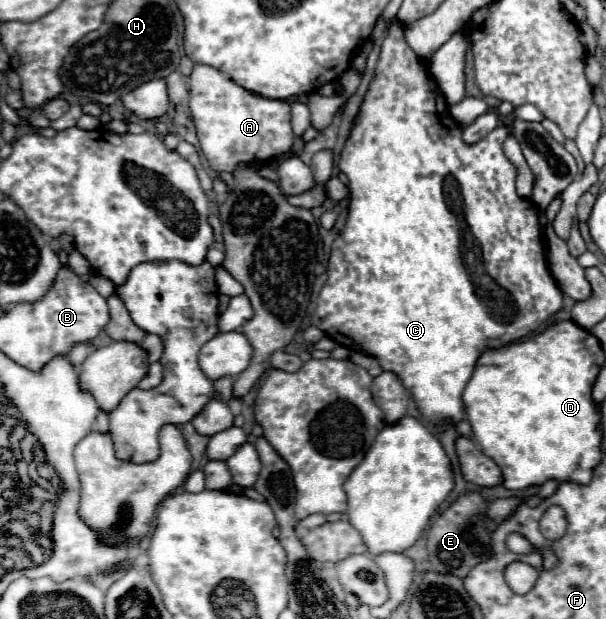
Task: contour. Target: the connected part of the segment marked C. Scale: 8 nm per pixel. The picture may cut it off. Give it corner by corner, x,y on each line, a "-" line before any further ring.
398,20
390,24
390,34
382,44
380,60
376,66
376,78
372,80
368,94
364,98
360,116
356,118
356,124
350,132
350,138
340,154
338,168
348,176
350,186
350,214
346,220
344,230
332,244
332,256
328,264
328,280
318,296
318,306
312,314
312,324
320,328
326,336
330,336
336,344
346,346
354,352
364,352
368,356
374,356
382,370
392,370
404,380
404,388
412,392
412,398
428,422
460,422
464,418
464,402
462,392
476,368
478,358
488,348
502,348
512,344
514,340
520,340
534,332
542,322
546,322
552,314
556,314
562,308
562,290
558,288
556,280
550,274
546,252
544,252
544,238
542,238
542,226
540,226
540,212
536,204
528,198
520,198
516,194
514,178
516,168
514,164
504,156
502,144
508,136
508,128
504,124
496,126
484,140
478,144
464,144
460,138
460,126
454,124
454,120
448,116
448,106
444,96
438,92
426,64
412,52
412,48
404,40
404,32

